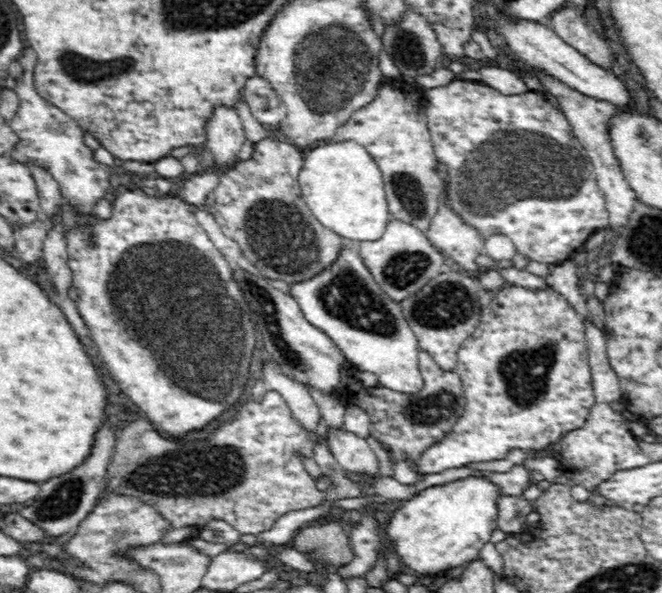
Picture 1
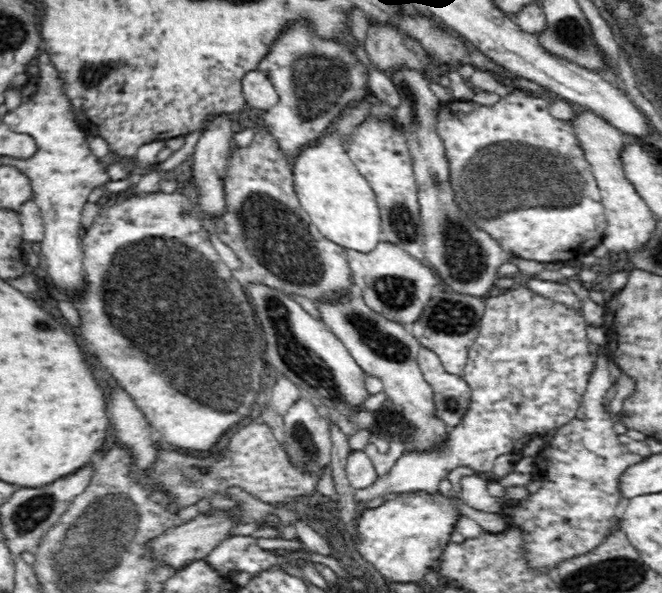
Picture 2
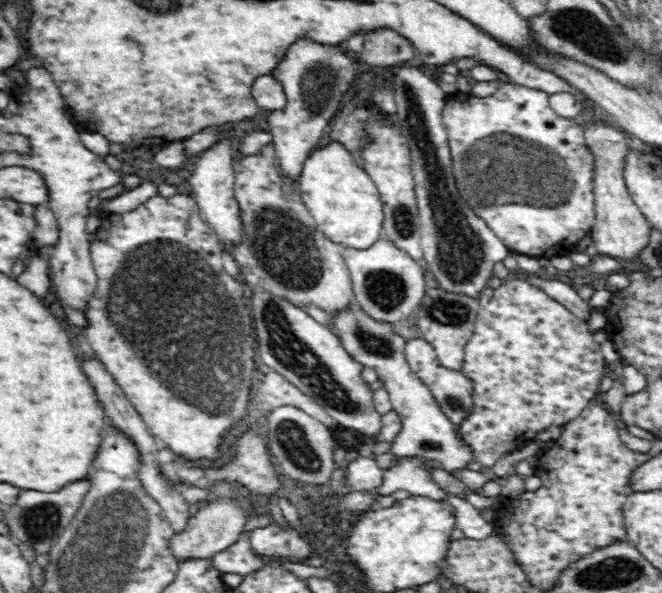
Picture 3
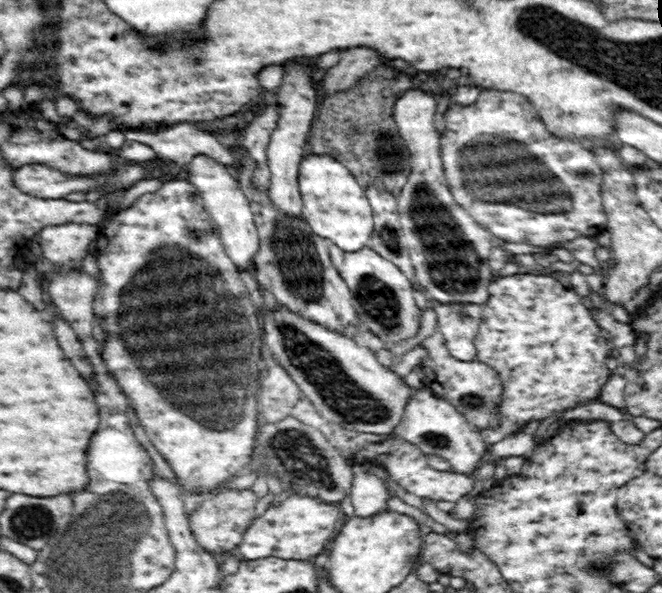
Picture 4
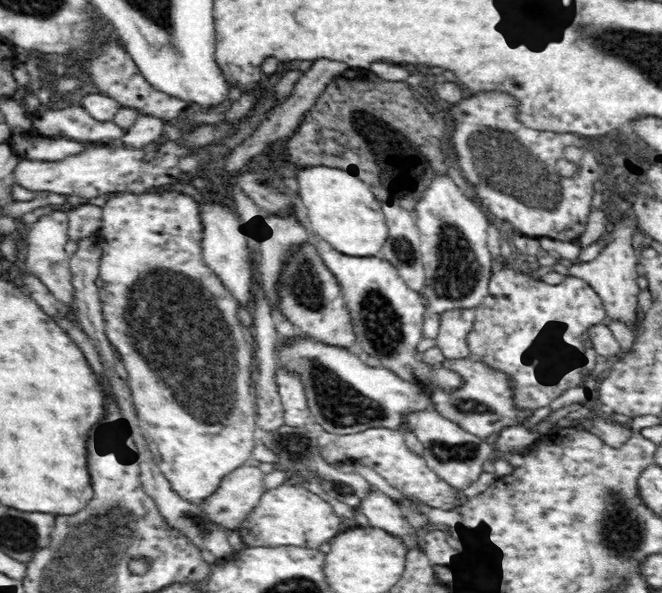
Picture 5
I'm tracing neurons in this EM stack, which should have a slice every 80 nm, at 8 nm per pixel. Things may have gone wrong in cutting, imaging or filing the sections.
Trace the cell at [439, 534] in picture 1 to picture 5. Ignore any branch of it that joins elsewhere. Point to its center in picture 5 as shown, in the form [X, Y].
[365, 563]

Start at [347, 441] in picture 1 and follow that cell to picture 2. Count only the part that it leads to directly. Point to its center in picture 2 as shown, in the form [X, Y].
[360, 470]

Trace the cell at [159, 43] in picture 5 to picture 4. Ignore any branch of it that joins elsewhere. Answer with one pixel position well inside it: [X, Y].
[157, 7]

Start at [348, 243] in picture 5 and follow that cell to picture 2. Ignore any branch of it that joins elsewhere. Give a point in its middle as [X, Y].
[342, 205]

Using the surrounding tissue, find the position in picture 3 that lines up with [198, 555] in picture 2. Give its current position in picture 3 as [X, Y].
[200, 563]

